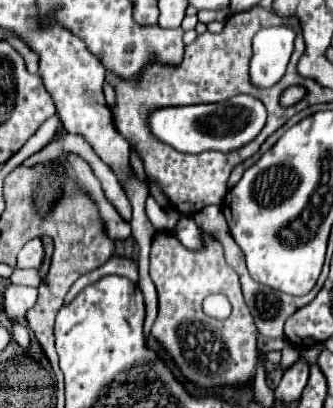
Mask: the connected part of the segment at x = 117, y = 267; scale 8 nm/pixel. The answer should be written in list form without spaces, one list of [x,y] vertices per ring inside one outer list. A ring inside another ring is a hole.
[[[113,258],[113,260],[109,260],[105,266],[101,266],[101,268],[93,270],[93,272],[89,272],[89,274],[85,274],[85,276],[81,276],[81,278],[71,286],[69,294],[65,296],[64,304],[69,304],[85,286],[89,286],[89,284],[93,284],[93,282],[97,282],[99,278],[109,276],[109,274],[125,276],[125,278],[129,278],[129,280],[133,280],[133,282],[138,282],[139,278],[137,264],[132,259]]]

